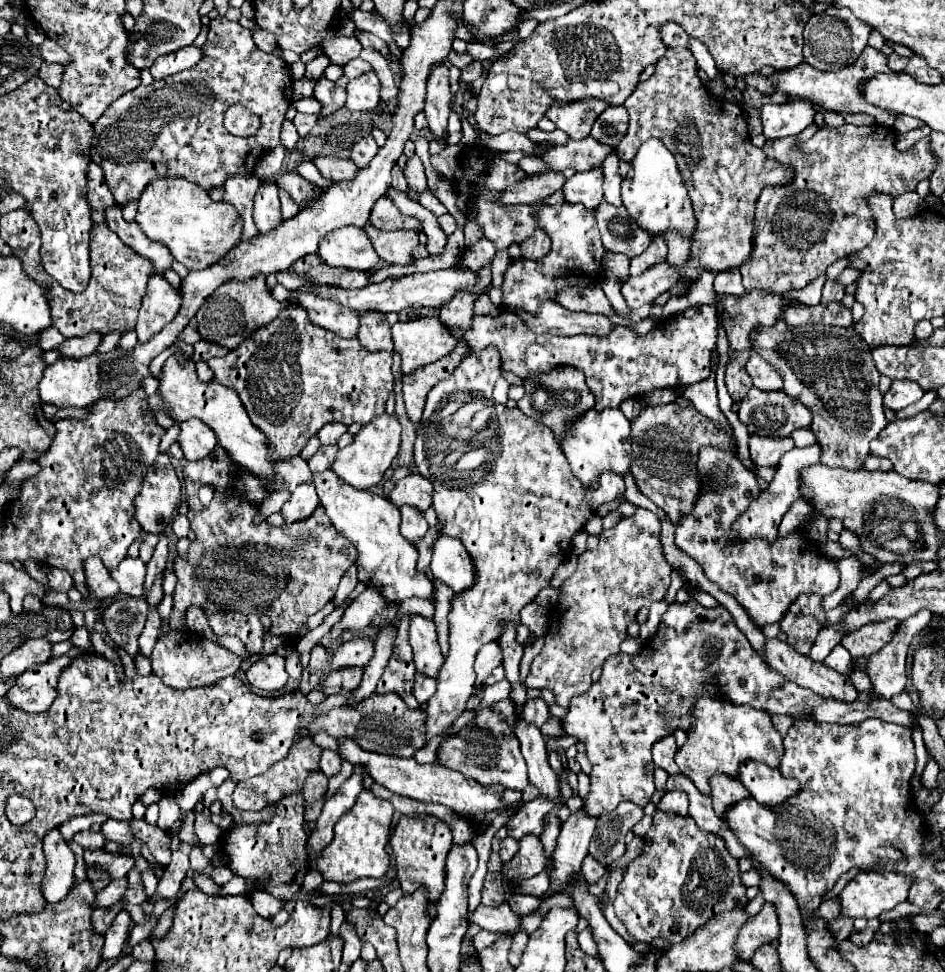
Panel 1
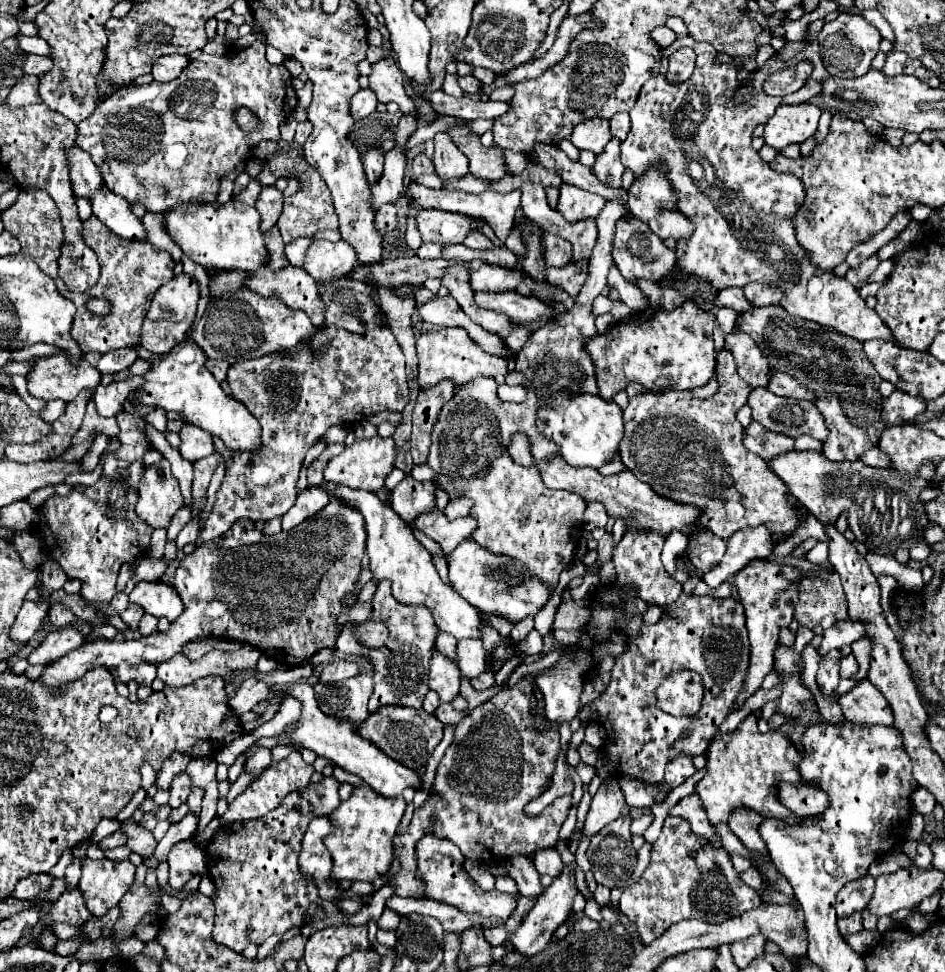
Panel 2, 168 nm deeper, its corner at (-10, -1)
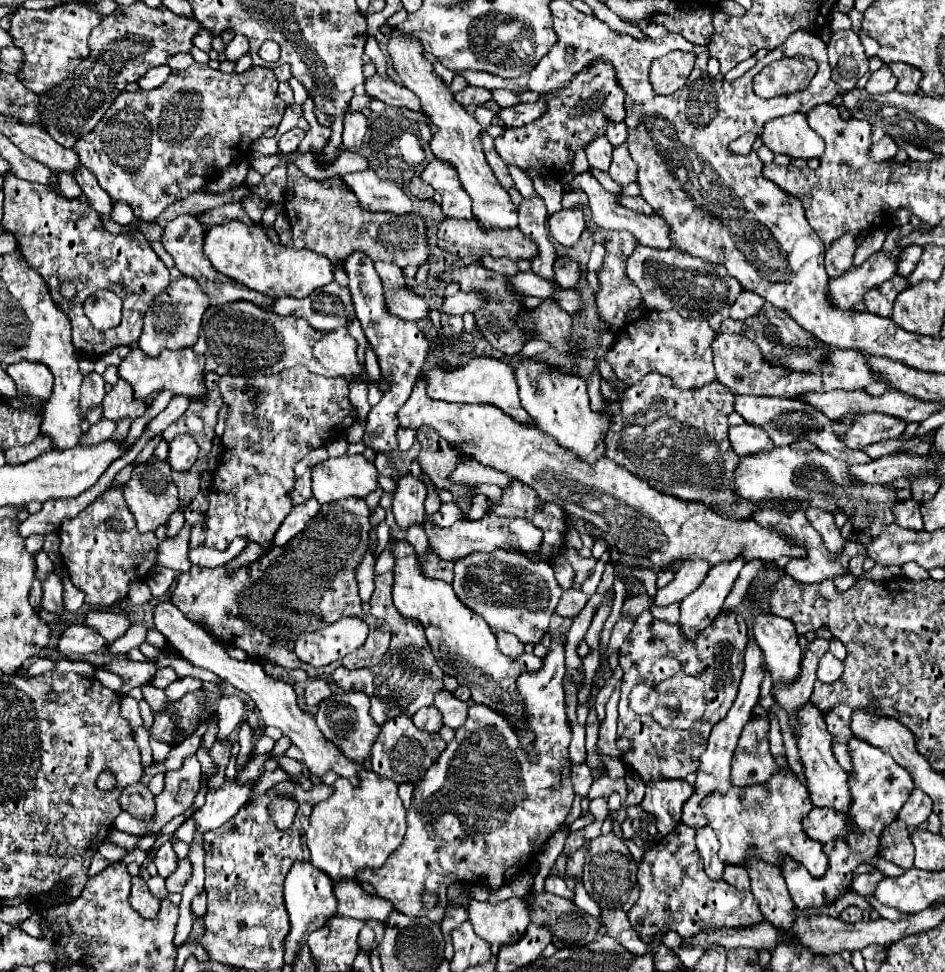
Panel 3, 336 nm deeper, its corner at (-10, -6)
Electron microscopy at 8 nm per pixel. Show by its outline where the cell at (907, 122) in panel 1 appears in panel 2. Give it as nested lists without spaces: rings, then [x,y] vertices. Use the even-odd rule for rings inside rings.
[[[886,128],[883,131],[883,139],[891,146],[897,147],[902,144],[902,138],[905,133],[906,132],[901,129]]]

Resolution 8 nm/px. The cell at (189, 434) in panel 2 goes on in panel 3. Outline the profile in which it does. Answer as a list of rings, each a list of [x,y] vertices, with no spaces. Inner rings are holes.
[[[177,435],[169,441],[169,465],[175,471],[189,471],[199,457],[199,445],[193,435]]]

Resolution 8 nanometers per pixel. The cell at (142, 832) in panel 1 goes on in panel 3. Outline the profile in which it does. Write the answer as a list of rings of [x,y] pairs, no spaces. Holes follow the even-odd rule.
[[[179,859],[177,869],[167,877],[167,891],[169,893],[181,893],[185,883],[191,877],[191,861],[189,859]]]

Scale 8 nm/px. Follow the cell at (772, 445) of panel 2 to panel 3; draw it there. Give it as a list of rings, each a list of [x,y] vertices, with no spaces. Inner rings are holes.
[[[739,425],[739,427],[729,427],[729,439],[731,447],[739,457],[749,457],[759,451],[771,451],[775,445],[771,443],[771,437],[755,425]]]

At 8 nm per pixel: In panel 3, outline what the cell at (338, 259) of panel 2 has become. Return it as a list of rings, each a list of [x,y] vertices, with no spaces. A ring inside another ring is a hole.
[[[225,221],[211,227],[203,239],[203,255],[213,263],[213,267],[225,277],[255,289],[271,297],[297,297],[303,299],[311,291],[325,287],[333,281],[333,263],[329,257],[319,255],[311,249],[293,249],[271,243],[261,225],[245,225],[241,221]]]

